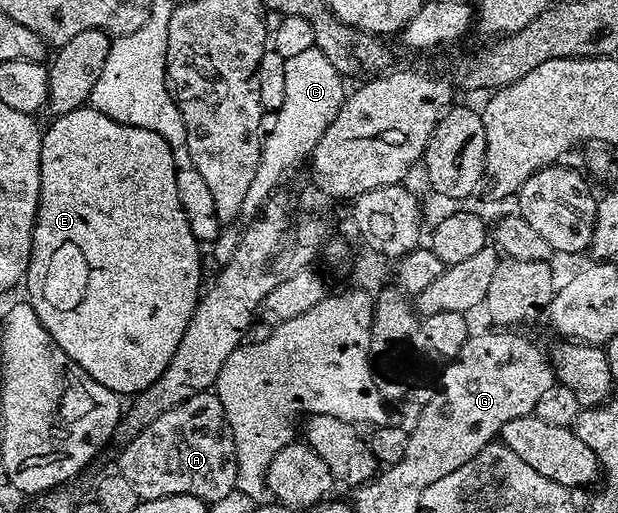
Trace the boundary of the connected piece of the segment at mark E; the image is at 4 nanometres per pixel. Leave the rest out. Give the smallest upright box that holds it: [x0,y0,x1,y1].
[23,105,203,397]

